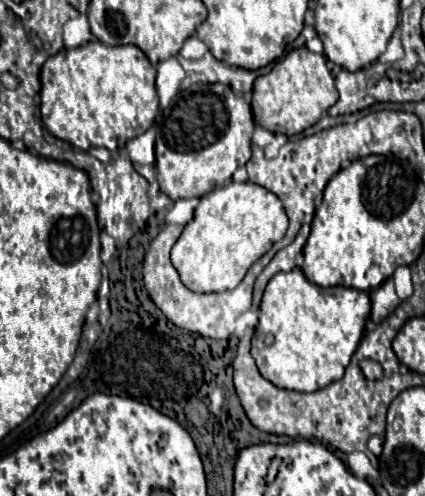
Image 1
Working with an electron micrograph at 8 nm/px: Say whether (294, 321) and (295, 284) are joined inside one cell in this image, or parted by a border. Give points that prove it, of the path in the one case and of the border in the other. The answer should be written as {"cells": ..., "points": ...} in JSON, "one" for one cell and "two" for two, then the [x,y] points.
{"cells":"one","points":[[290,303]]}

